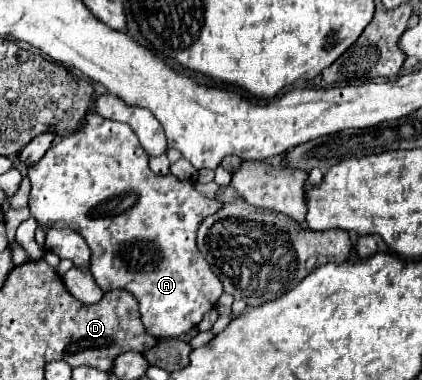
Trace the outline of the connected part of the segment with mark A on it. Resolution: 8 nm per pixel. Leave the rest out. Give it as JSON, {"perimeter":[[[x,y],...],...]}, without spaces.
{"perimeter":[[[88,112],[85,117],[85,124],[82,130],[70,134],[70,136],[64,136],[60,138],[58,144],[54,144],[44,156],[42,160],[38,160],[36,164],[28,166],[28,178],[32,182],[32,190],[30,190],[30,200],[28,200],[28,206],[30,206],[30,212],[32,216],[38,220],[40,226],[46,226],[46,228],[72,228],[76,232],[80,232],[84,236],[84,240],[88,242],[90,246],[90,252],[92,252],[92,262],[90,262],[90,272],[96,280],[96,284],[108,292],[108,290],[114,290],[114,288],[124,288],[128,292],[132,292],[140,304],[140,314],[142,314],[142,322],[146,326],[146,330],[156,336],[156,338],[176,338],[180,334],[186,334],[190,328],[198,326],[200,320],[204,318],[204,314],[208,310],[212,310],[222,294],[222,282],[218,280],[218,276],[210,270],[210,266],[206,264],[204,256],[200,254],[198,246],[196,246],[196,232],[198,232],[198,226],[202,224],[202,220],[206,216],[212,216],[212,212],[218,212],[220,206],[224,206],[220,200],[216,198],[210,198],[210,196],[204,196],[200,192],[196,192],[194,188],[194,182],[182,182],[178,180],[176,176],[156,176],[154,172],[150,172],[148,168],[148,156],[146,152],[142,150],[142,146],[138,144],[138,138],[134,136],[132,128],[128,124],[122,124],[122,122],[114,122],[114,120],[106,120],[102,116],[98,116],[96,112]]]}

